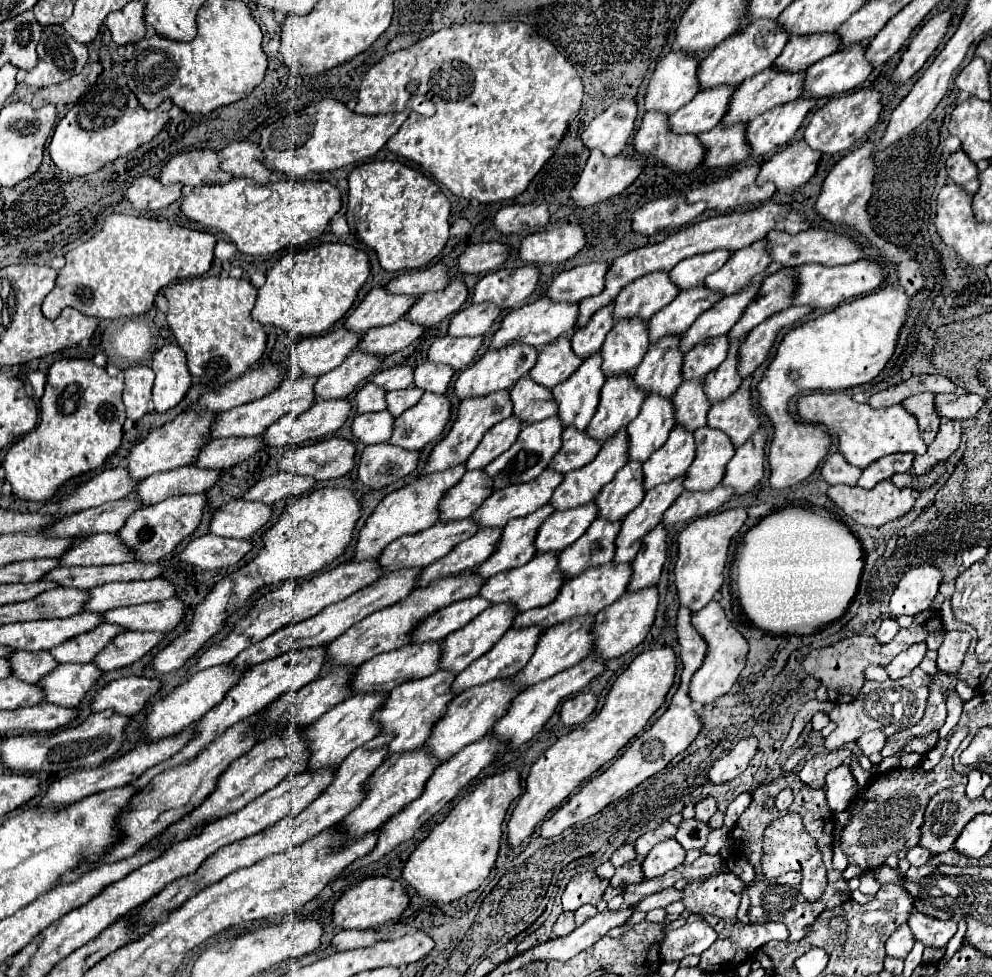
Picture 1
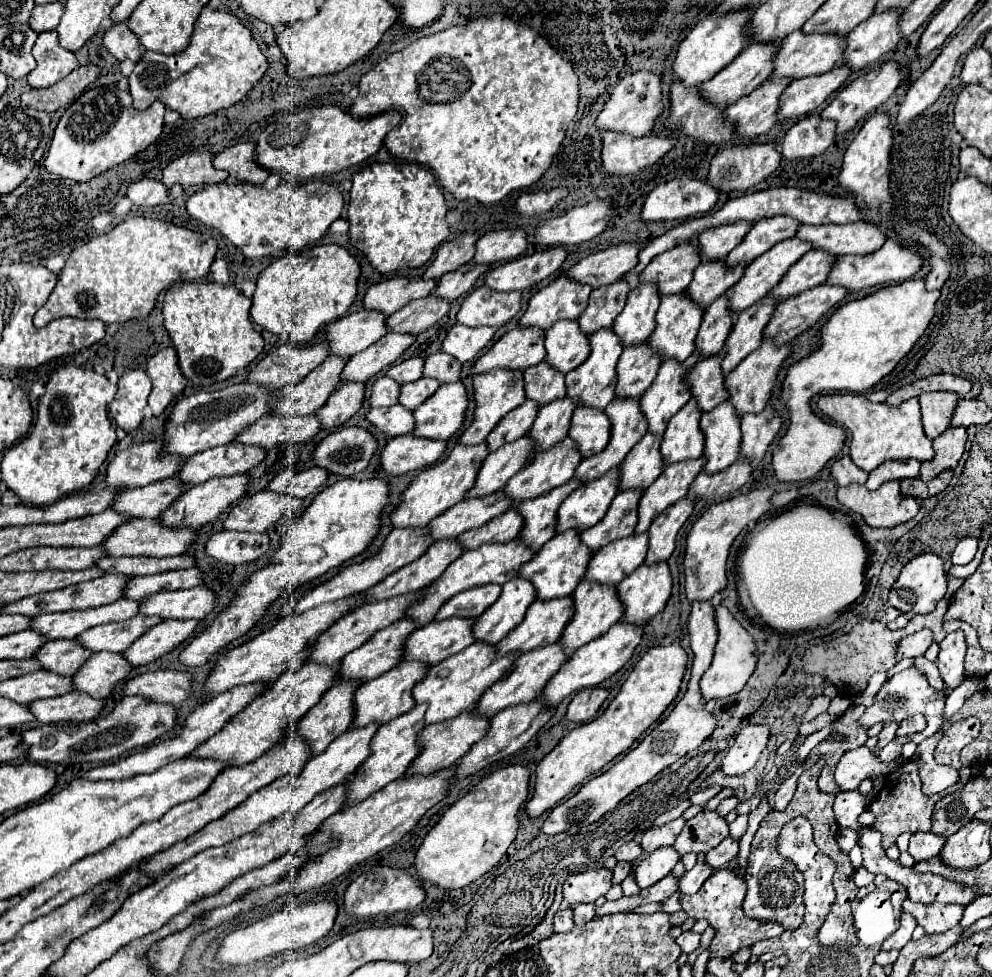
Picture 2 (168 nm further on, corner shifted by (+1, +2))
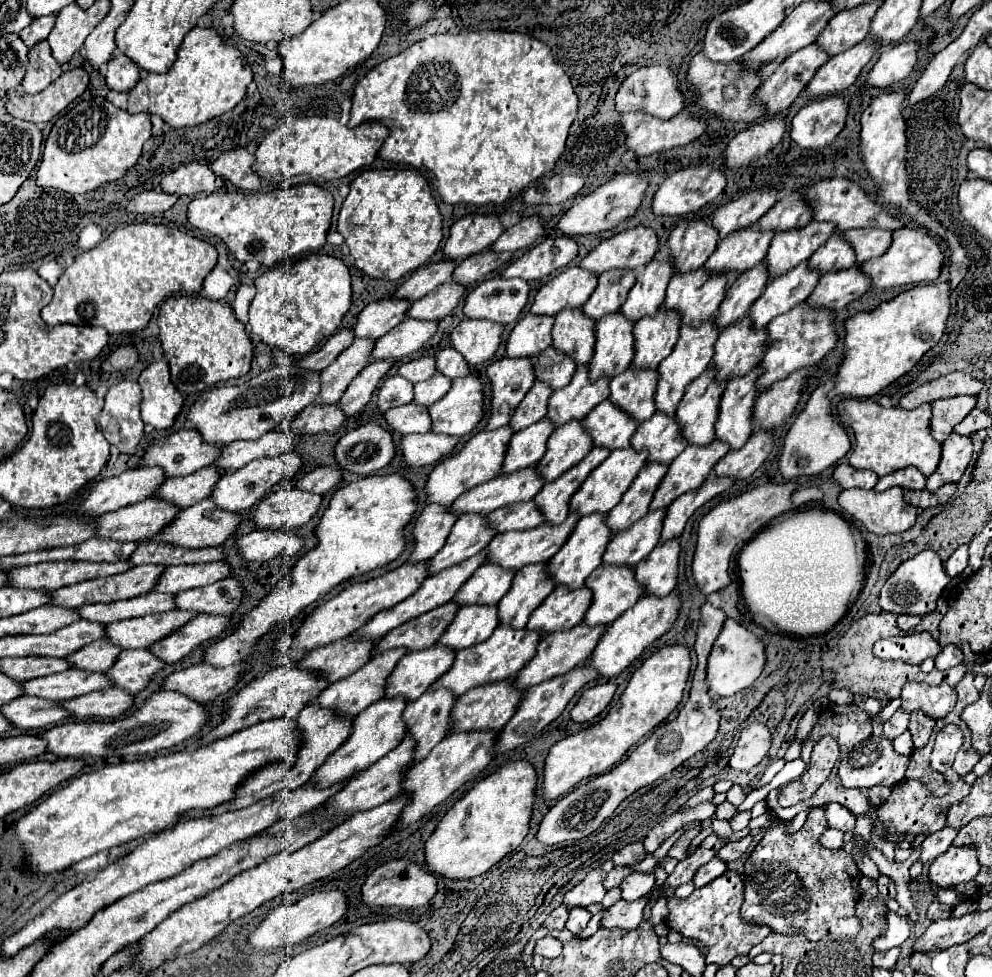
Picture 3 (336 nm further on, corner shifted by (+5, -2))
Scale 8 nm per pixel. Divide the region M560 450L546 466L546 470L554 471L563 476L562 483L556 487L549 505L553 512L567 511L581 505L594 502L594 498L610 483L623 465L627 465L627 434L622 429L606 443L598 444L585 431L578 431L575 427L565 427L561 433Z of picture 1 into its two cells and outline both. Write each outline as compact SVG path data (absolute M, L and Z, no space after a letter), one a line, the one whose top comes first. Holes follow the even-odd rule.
M565 427L561 433L561 441L560 450L554 454L546 470L562 476L588 465L601 449L598 441L594 441L585 431L578 431L575 427Z
M625 429L619 431L615 437L606 441L606 443L601 444L600 452L588 465L564 474L562 483L556 487L549 501L553 512L567 511L594 502L594 498L607 483L614 479L623 465L627 465L627 434Z

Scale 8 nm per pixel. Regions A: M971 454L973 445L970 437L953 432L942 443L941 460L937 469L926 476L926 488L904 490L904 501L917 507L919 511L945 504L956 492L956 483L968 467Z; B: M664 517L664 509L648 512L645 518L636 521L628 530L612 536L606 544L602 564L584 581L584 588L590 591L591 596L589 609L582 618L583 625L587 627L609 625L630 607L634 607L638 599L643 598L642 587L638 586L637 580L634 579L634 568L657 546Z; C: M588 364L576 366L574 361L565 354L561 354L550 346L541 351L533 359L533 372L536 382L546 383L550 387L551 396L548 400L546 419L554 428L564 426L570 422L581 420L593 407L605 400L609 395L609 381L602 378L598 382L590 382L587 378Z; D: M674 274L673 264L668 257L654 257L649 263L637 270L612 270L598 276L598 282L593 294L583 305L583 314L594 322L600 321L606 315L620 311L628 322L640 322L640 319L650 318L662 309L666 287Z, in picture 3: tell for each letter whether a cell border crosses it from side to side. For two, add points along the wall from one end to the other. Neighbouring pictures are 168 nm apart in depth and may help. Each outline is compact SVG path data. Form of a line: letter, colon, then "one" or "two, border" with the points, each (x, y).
A: two, border (955, 484), (953, 482), (945, 482), (933, 491), (925, 488)
B: two, border (601, 564), (623, 565), (633, 568)
C: two, border (578, 366), (567, 384), (552, 391)
D: two, border (635, 271), (634, 283), (628, 290), (620, 310)

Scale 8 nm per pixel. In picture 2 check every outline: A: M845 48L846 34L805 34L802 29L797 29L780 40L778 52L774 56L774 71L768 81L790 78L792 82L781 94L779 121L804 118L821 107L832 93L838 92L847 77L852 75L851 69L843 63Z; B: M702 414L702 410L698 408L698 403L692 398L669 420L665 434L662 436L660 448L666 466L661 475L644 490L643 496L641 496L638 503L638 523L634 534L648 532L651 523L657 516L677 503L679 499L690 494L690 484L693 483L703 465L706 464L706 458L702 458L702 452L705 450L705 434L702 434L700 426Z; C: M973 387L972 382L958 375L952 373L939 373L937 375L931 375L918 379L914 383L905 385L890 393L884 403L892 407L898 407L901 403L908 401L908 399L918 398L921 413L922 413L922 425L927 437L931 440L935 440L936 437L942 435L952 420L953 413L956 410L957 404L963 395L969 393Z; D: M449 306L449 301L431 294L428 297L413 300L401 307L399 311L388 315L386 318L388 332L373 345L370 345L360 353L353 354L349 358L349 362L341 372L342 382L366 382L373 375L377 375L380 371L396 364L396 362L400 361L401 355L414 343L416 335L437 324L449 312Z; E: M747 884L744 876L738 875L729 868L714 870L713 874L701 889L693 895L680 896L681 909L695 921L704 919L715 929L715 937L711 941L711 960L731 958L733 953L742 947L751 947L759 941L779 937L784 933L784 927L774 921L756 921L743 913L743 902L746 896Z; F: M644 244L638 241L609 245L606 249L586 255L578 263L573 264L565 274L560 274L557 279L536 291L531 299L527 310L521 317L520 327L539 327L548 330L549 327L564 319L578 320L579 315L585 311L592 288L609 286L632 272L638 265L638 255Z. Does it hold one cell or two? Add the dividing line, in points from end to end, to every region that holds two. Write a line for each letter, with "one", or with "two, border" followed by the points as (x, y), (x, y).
A: two, border (842, 63), (835, 64), (820, 74), (803, 76), (792, 80)
B: two, border (701, 457), (688, 458), (685, 461), (668, 463), (666, 465)
C: two, border (961, 396), (956, 392), (948, 390), (936, 390), (923, 392), (917, 397)
D: two, border (388, 331), (412, 333), (415, 336)
E: one
F: two, border (565, 274), (575, 281), (585, 283), (591, 288)

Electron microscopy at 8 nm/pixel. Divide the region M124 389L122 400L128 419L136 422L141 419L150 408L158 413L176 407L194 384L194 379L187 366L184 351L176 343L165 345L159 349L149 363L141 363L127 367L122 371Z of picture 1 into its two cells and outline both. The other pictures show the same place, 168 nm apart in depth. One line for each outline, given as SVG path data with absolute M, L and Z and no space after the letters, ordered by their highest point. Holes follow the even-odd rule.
M170 343L159 349L148 365L155 374L150 407L158 413L176 407L195 382L184 351Z
M148 363L127 367L122 371L124 389L122 400L128 419L136 422L149 412L152 388L155 380L154 371Z

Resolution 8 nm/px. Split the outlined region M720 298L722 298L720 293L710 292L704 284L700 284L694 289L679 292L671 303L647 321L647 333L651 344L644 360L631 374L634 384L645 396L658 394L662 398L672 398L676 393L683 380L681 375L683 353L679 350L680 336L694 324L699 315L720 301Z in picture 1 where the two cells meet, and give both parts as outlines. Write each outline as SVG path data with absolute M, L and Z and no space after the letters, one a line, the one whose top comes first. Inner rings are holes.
M704 284L679 292L671 303L647 321L649 342L655 344L664 337L681 336L699 315L711 309L720 298L720 293L710 292Z
M680 336L664 337L650 344L644 360L633 374L634 384L645 396L658 394L672 398L682 383L683 353L679 350Z

